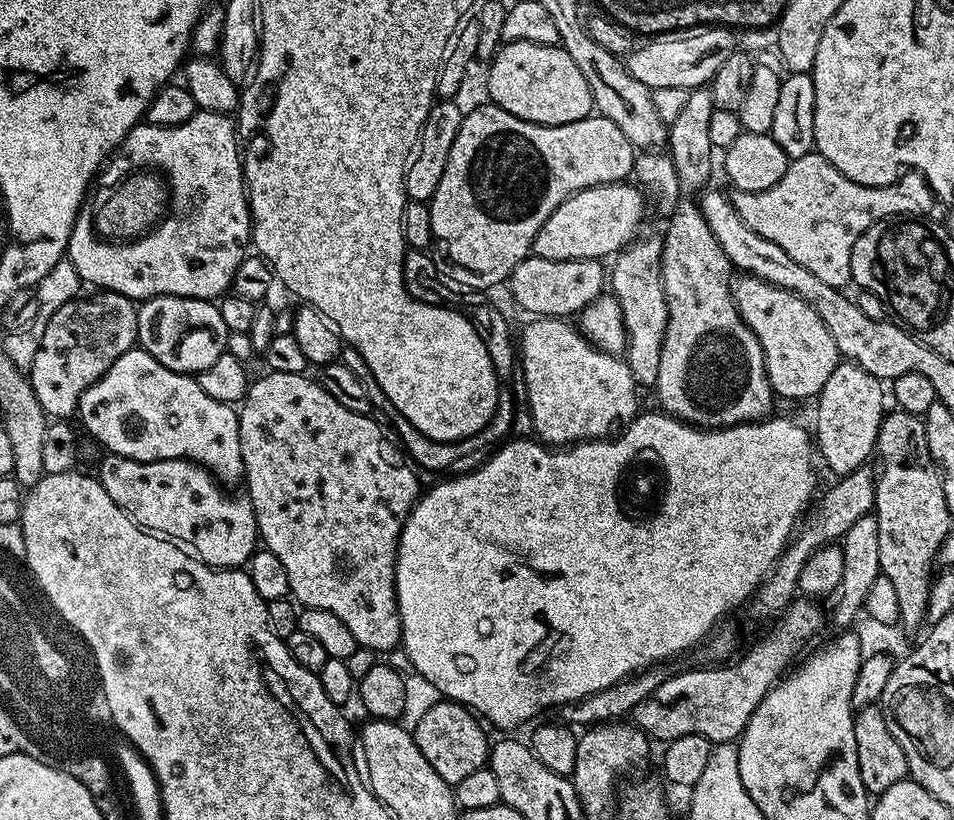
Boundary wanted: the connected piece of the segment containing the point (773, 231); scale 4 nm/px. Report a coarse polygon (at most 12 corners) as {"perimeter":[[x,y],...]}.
{"perimeter":[[813,150],[761,192],[742,222],[826,286],[852,284],[870,226],[928,218],[925,176],[848,180]]}

